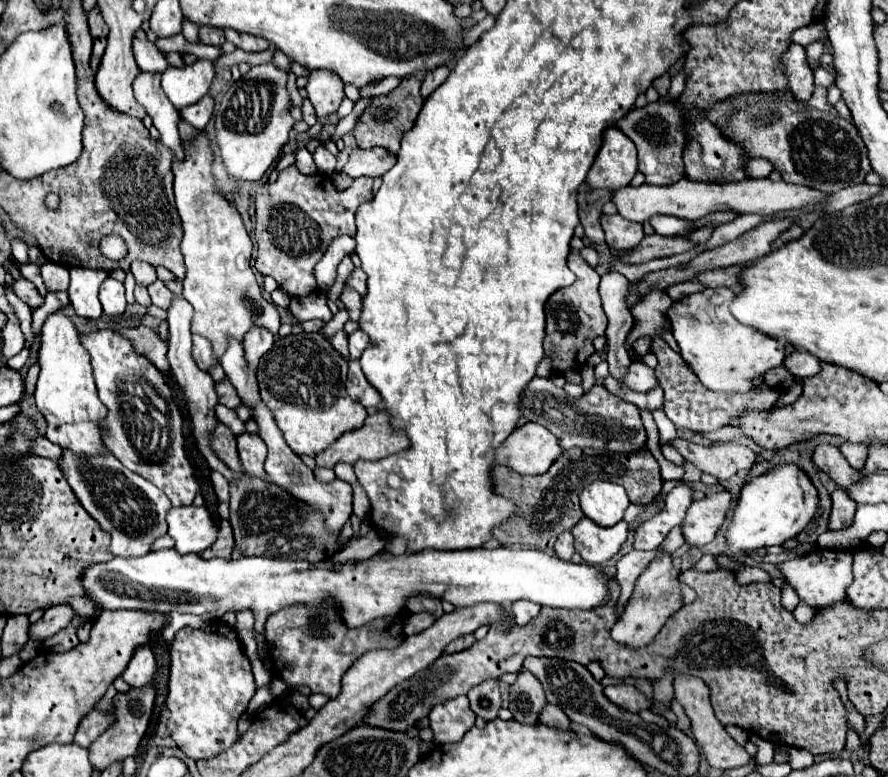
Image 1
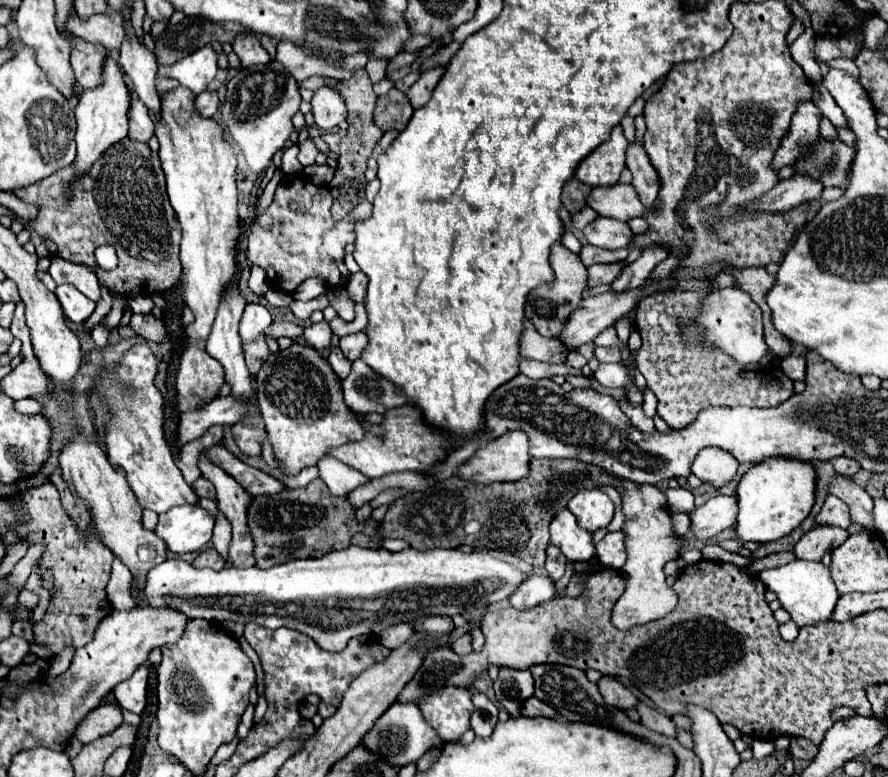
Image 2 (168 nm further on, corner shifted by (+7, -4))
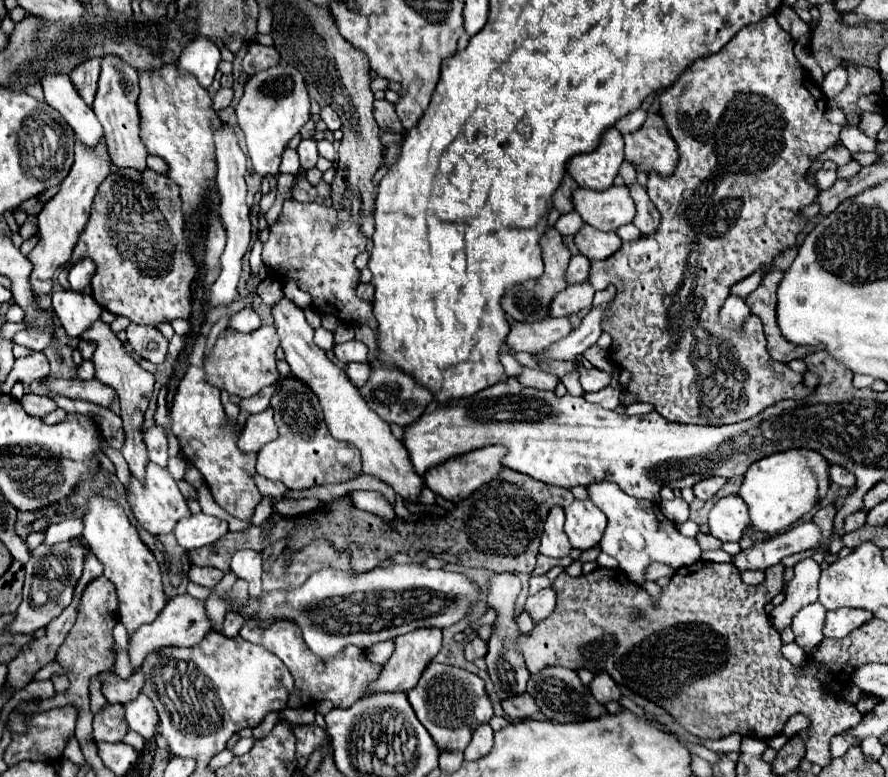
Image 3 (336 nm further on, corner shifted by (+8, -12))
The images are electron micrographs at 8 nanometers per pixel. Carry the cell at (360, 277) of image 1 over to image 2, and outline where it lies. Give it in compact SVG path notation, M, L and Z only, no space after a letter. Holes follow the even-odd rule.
M353 273L347 285L347 293L355 303L363 303L365 301L365 293L367 293L367 275L365 273Z

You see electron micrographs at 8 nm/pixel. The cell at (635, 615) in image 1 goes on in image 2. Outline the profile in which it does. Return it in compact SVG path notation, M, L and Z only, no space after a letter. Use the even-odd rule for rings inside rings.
M623 481L619 495L625 515L625 523L621 531L625 533L625 551L627 551L627 561L621 567L621 575L627 579L627 589L615 603L611 621L613 625L617 625L617 629L625 631L635 625L661 619L675 609L677 595L665 583L663 565L679 557L683 537L677 537L673 533L673 521L667 509L667 499L655 485L647 485L647 483L637 485Z

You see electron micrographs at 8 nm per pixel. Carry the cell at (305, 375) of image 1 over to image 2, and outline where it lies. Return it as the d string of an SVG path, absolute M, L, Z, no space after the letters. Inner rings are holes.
M293 343L289 349L269 355L269 361L261 367L261 373L255 379L255 391L257 391L257 403L261 409L261 417L265 421L273 455L283 473L297 475L301 469L317 465L317 461L325 457L329 449L351 441L361 441L365 435L361 423L343 401L339 377L333 373L329 361L323 359L319 351L313 347Z

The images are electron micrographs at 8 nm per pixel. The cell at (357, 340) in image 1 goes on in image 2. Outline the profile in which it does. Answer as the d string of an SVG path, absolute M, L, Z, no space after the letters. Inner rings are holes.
M361 331L361 333L355 333L355 335L341 337L339 349L345 353L345 357L347 357L349 361L355 361L355 359L359 359L359 355L363 353L367 341L369 341L369 337Z

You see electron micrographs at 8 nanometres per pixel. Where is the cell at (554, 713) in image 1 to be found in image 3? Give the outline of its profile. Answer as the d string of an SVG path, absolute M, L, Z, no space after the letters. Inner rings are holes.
M524 693L520 697L510 697L508 701L502 701L502 709L512 719L526 719L526 717L532 717L540 711L528 693Z

